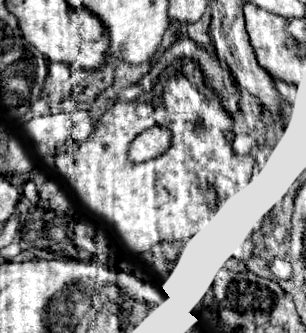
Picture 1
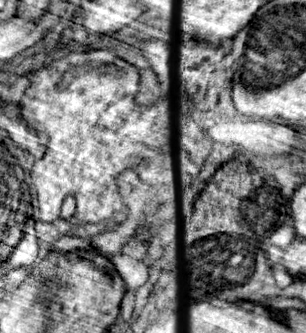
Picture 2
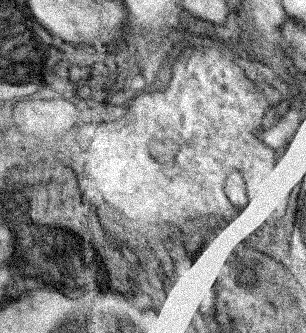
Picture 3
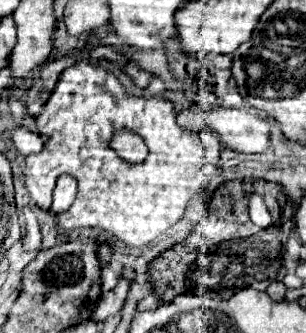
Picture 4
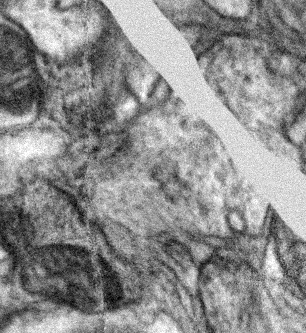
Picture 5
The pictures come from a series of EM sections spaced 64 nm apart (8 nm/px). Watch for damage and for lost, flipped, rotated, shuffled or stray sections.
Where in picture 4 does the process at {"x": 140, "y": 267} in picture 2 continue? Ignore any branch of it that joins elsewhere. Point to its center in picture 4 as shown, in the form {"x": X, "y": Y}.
{"x": 110, "y": 279}

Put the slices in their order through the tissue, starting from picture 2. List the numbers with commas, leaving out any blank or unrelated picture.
2, 5, 3, 4, 1

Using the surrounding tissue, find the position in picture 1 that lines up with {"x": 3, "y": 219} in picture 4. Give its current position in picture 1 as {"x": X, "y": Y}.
{"x": 305, "y": 246}

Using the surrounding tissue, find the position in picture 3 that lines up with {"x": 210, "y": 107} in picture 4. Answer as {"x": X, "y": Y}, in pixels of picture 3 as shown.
{"x": 88, "y": 99}

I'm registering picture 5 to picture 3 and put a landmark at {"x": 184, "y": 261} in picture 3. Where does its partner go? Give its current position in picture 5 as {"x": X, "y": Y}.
{"x": 193, "y": 269}

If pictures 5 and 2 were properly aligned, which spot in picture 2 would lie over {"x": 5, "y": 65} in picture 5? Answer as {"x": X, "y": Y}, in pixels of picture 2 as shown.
{"x": 274, "y": 48}

